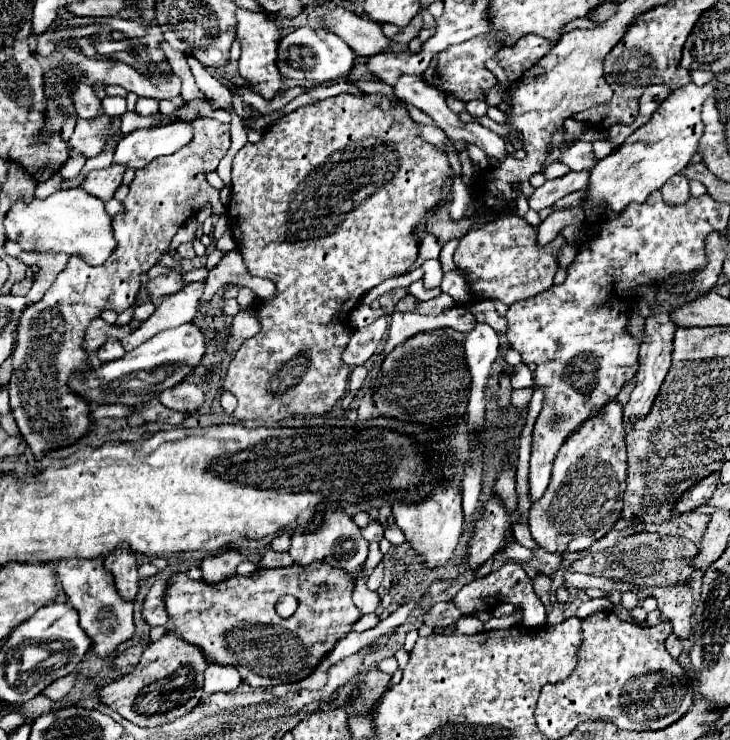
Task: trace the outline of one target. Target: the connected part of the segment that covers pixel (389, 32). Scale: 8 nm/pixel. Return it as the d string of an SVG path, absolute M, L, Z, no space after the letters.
M416 15L410 25L406 27L396 27L396 25L382 25L382 29L386 31L386 37L396 41L396 43L410 43L414 37L418 37L420 29L422 29L422 17Z

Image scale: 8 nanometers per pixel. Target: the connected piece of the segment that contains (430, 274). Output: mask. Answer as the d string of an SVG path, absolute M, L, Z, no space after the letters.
M430 259L422 265L424 269L424 283L426 287L438 287L440 279L442 279L442 269L440 269L440 261L438 259Z

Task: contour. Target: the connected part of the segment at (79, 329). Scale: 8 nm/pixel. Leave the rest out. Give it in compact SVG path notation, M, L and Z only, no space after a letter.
M206 117L194 119L190 125L194 127L190 145L174 155L154 159L146 169L136 171L130 193L124 199L126 213L114 217L118 251L114 251L102 267L90 267L82 263L82 259L70 257L66 271L58 275L42 301L26 307L20 317L8 393L12 415L36 459L42 459L48 451L74 445L90 431L92 407L68 385L70 375L90 369L88 351L82 347L88 325L100 317L102 311L122 313L136 301L142 285L140 275L160 261L160 255L168 251L176 231L190 221L204 203L212 203L214 215L226 211L218 199L218 191L208 185L206 175L218 167L230 147L230 125Z

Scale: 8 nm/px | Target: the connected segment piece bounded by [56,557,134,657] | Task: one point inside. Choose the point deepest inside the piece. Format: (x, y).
(109, 620)

